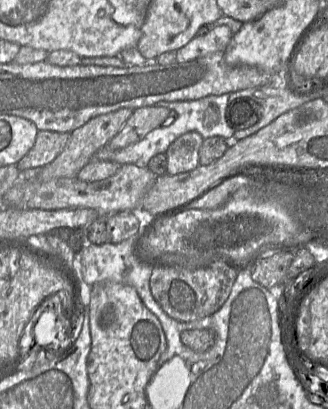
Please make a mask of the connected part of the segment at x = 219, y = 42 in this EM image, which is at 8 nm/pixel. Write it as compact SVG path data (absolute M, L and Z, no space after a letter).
M218 25L204 35L197 35L188 44L175 51L176 62L192 61L215 52L224 52L233 32L225 25Z

